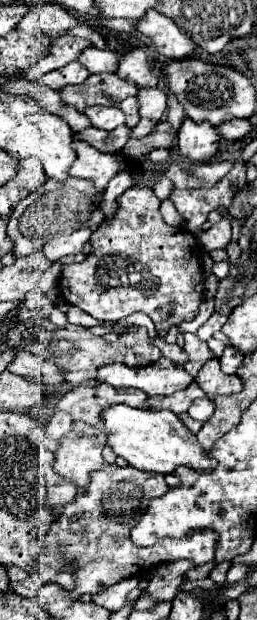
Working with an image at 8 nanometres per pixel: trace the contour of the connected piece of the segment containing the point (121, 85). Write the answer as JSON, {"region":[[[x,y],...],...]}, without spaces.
{"region":[[[92,74],[86,82],[76,86],[66,86],[60,96],[66,104],[84,112],[90,106],[116,106],[126,96],[136,96],[138,88],[116,74]]]}

